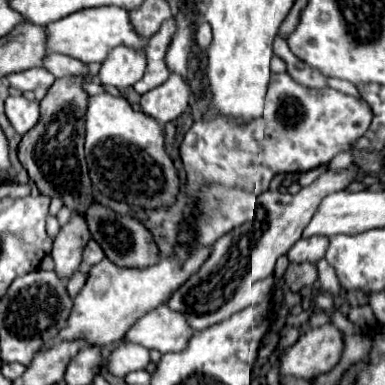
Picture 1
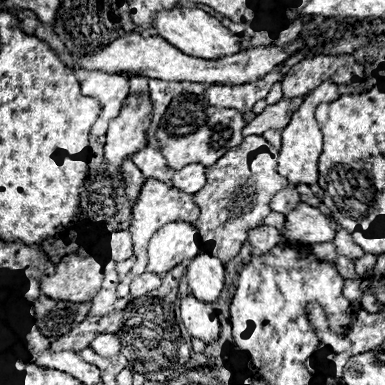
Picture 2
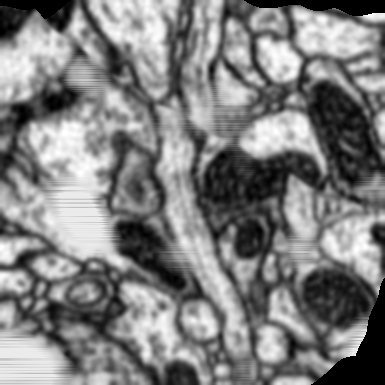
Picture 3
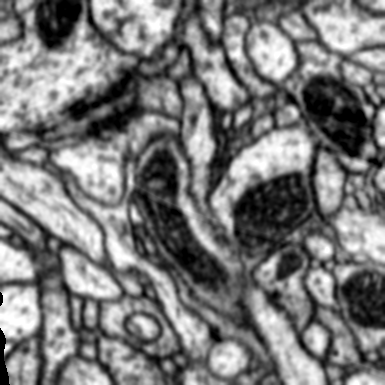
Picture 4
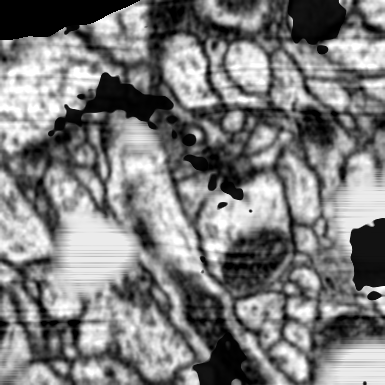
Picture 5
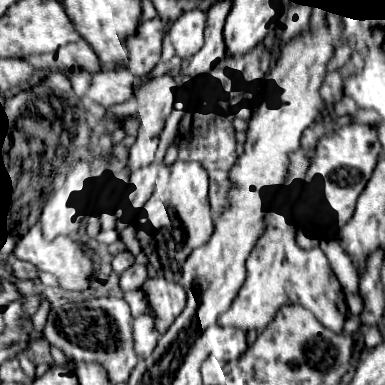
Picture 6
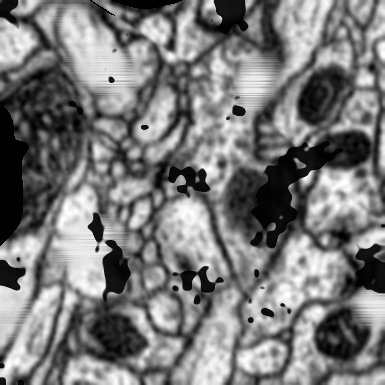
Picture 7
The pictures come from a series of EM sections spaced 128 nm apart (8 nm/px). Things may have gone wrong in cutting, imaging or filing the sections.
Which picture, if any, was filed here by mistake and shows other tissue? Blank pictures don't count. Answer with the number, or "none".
2

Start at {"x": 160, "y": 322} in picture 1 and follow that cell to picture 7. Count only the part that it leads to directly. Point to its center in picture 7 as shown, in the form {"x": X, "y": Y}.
{"x": 268, "y": 358}

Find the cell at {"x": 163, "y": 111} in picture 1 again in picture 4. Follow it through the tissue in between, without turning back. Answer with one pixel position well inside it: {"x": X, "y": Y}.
{"x": 227, "y": 95}

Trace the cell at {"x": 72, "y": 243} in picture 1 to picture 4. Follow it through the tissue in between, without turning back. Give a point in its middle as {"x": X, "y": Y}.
{"x": 329, "y": 176}

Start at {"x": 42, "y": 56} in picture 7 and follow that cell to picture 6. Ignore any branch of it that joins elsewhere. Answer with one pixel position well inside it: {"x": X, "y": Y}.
{"x": 80, "y": 57}

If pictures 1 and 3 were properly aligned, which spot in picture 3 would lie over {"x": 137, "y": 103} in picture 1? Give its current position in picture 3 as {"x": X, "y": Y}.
{"x": 269, "y": 106}

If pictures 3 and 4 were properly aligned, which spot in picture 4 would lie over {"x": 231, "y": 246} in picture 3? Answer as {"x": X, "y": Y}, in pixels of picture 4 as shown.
{"x": 274, "y": 268}

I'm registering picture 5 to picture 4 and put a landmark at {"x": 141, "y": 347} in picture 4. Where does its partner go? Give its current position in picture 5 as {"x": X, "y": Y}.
{"x": 120, "y": 368}

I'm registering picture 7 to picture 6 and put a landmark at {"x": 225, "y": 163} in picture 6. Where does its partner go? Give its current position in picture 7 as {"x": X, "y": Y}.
{"x": 230, "y": 171}

